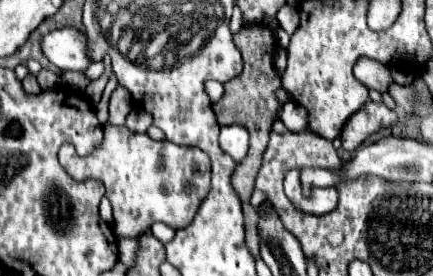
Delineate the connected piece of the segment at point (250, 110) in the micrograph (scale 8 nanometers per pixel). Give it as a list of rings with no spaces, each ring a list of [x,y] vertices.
[[[246,25],[242,27],[236,35],[234,35],[234,43],[238,47],[238,51],[242,53],[242,61],[244,61],[244,69],[238,77],[234,77],[232,81],[224,83],[224,95],[220,101],[212,103],[212,111],[216,115],[218,125],[228,125],[228,123],[240,123],[248,129],[250,133],[250,151],[248,157],[244,161],[240,161],[238,169],[234,171],[234,189],[238,189],[238,195],[242,197],[242,205],[244,205],[244,223],[246,223],[246,245],[250,249],[250,253],[260,259],[260,235],[258,235],[258,211],[254,207],[248,205],[248,199],[254,191],[254,173],[258,171],[260,165],[260,157],[262,157],[262,149],[266,149],[266,141],[268,141],[268,129],[270,129],[270,121],[274,121],[278,109],[282,107],[274,95],[274,91],[280,87],[280,77],[274,71],[272,65],[272,55],[274,49],[278,45],[276,35],[266,27],[266,25]]]

